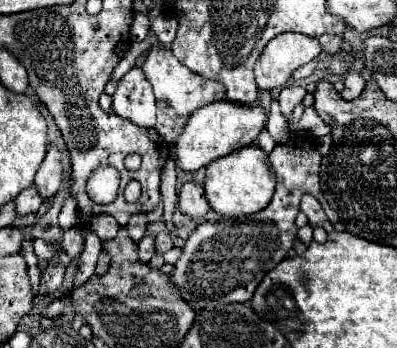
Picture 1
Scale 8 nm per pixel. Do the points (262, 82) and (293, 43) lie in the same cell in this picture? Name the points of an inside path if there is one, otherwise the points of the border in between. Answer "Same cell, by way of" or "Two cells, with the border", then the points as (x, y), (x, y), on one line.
Same cell, by way of (269, 82), (273, 74)

